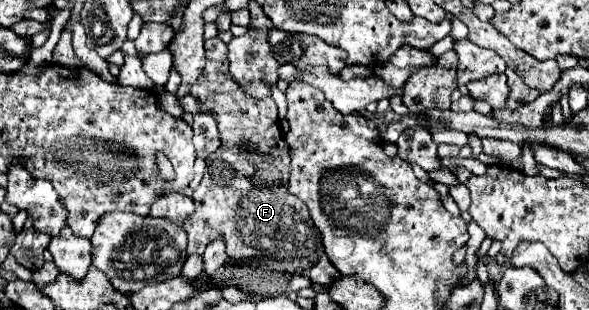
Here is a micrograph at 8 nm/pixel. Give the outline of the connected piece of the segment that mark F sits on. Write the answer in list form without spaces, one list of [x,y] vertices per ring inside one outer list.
[[[211,38],[205,42],[205,52],[207,52],[207,66],[201,74],[201,78],[189,86],[181,84],[177,90],[177,98],[191,94],[193,98],[199,100],[201,112],[211,114],[221,132],[221,148],[217,148],[215,154],[211,154],[205,164],[205,176],[201,184],[193,190],[193,202],[195,202],[195,212],[189,214],[183,222],[183,230],[187,232],[187,254],[203,254],[207,244],[223,238],[227,246],[227,256],[231,260],[249,260],[249,258],[259,258],[259,260],[275,260],[279,272],[287,274],[303,274],[311,276],[317,284],[331,284],[333,278],[339,274],[335,266],[331,266],[327,254],[323,252],[321,236],[319,230],[315,228],[307,206],[291,196],[287,192],[287,182],[289,182],[289,146],[283,138],[283,132],[279,128],[279,118],[277,118],[277,106],[273,98],[253,98],[247,96],[241,86],[233,80],[229,74],[229,60],[227,60],[227,46],[219,38]]]

